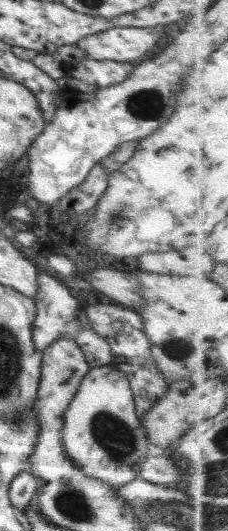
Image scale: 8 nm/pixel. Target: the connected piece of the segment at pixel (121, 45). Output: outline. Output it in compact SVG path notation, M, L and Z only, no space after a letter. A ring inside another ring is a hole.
M113 27L87 35L77 45L96 61L128 61L142 59L160 41L160 27Z

